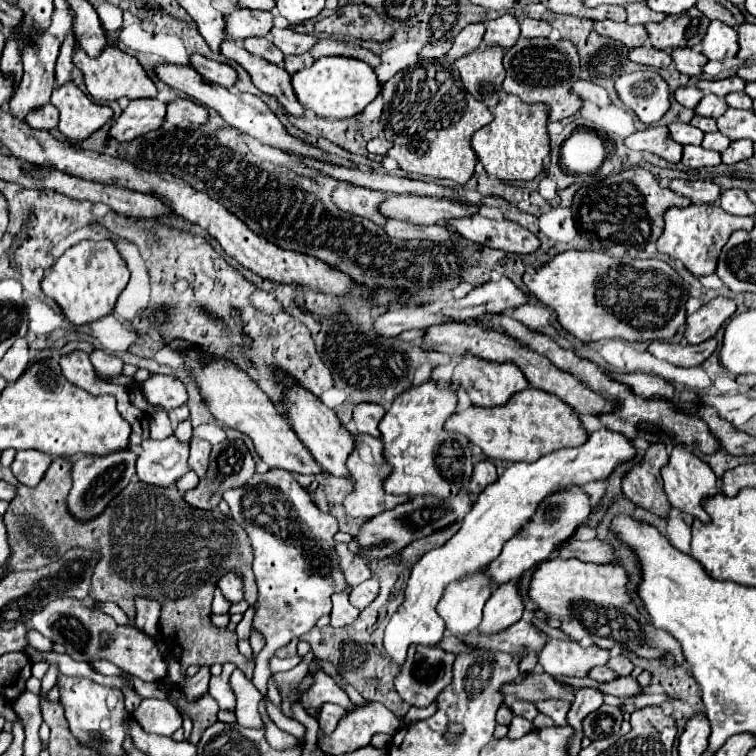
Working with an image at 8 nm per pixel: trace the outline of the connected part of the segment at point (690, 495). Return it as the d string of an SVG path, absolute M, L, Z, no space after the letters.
M675 446L671 452L671 458L669 458L669 464L661 470L661 476L663 476L663 484L665 484L665 494L673 508L677 508L685 514L691 514L693 518L697 518L701 522L709 522L709 514L703 508L703 500L717 494L717 476L713 474L709 464L699 460L687 448Z

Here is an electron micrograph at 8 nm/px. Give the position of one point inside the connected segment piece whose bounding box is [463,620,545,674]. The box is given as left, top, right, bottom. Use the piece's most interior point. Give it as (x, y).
(522, 637)

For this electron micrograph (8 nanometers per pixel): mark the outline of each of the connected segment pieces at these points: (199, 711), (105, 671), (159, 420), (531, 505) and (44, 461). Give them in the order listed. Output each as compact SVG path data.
M175 688L173 690L173 696L179 700L179 704L185 708L185 712L191 716L193 720L193 732L189 736L189 742L191 744L197 744L201 740L201 734L217 722L217 712L219 712L219 706L215 704L215 700L211 700L211 696L203 696L197 700L197 704L187 704L183 700L183 692L181 688Z
M89 660L88 662L91 664L94 670L103 675L113 676L126 674L130 679L133 677L131 674L123 672L123 670L107 660Z
M159 410L153 414L151 418L151 438L153 440L165 440L173 436L173 428L171 428L171 422L167 418L167 412L165 410Z
M601 428L589 436L589 440L581 446L573 448L559 448L555 452L543 454L537 462L515 462L505 468L505 472L497 478L495 484L487 486L475 500L471 512L465 516L461 530L447 540L443 546L427 552L415 566L405 590L405 600L391 616L385 628L385 650L395 664L403 664L409 644L427 644L435 646L445 632L443 618L437 614L437 602L443 596L447 584L467 576L467 572L475 572L495 560L499 556L503 544L519 532L529 516L535 512L539 500L557 492L559 488L567 488L571 484L585 486L593 480L605 480L611 472L635 458L633 440L625 434L613 432L609 428Z
M21 450L15 454L11 472L23 486L37 486L45 476L49 464L51 456L43 456L43 452L35 450Z

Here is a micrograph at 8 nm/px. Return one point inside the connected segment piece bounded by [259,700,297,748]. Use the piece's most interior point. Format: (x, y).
(277, 738)

